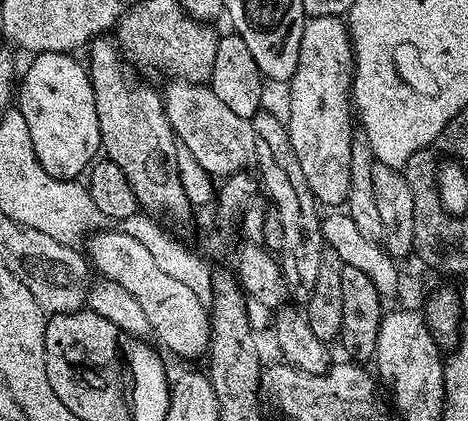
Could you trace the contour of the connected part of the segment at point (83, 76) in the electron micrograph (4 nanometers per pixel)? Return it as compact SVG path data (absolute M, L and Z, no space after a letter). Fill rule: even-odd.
M71 53L38 54L17 85L17 107L21 115L25 115L29 139L33 139L33 151L41 167L58 181L82 178L101 149L91 77L87 74L86 64L73 58Z

